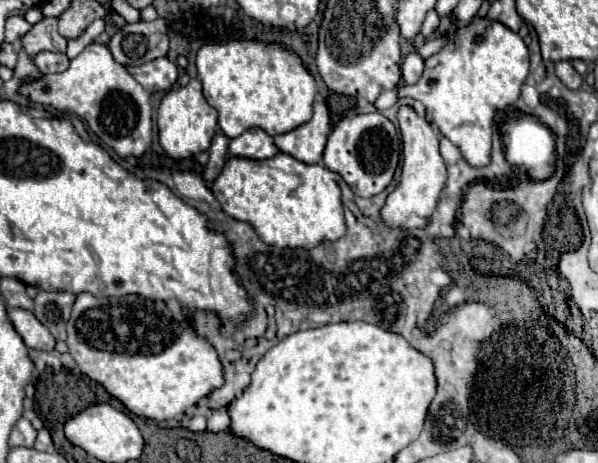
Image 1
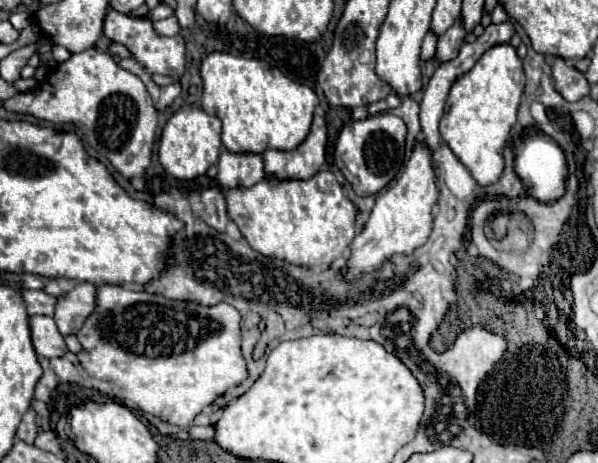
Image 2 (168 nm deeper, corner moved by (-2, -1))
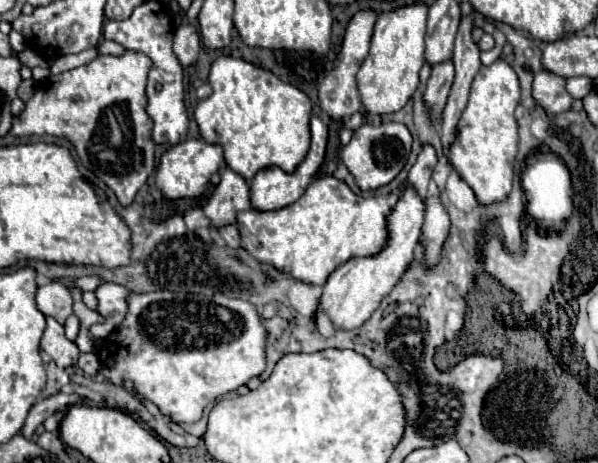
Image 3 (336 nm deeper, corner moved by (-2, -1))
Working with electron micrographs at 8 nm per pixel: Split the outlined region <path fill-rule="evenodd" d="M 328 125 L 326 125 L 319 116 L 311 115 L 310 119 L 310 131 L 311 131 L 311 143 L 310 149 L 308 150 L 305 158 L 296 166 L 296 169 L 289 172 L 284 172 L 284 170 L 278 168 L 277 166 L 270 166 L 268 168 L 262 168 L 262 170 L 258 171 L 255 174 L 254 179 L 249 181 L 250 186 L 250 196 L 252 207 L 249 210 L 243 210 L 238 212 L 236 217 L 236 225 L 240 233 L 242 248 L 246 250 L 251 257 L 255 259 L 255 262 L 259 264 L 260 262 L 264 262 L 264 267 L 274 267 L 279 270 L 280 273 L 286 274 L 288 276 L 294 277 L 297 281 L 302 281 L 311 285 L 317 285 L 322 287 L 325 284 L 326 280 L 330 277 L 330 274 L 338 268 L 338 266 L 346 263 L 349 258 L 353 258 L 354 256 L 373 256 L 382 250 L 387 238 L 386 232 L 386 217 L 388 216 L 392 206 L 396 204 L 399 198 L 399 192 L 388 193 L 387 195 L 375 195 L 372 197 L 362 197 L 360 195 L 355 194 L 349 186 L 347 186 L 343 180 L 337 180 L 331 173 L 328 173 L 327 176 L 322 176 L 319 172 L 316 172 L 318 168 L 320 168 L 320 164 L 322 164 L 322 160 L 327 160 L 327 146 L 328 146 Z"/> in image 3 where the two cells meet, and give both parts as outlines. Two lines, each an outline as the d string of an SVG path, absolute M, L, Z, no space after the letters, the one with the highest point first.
M311 115L310 119L310 131L311 131L311 143L305 158L296 166L296 169L289 172L278 168L277 166L270 166L268 168L262 168L255 174L254 179L249 181L250 196L253 208L258 208L262 211L278 210L293 204L304 194L306 188L313 182L319 172L316 172L322 164L322 160L327 160L327 146L328 146L328 125L326 125L319 116Z
M331 173L313 179L296 202L278 210L249 208L238 212L236 225L242 248L255 262L274 267L280 273L322 287L338 266L354 256L373 256L382 250L387 238L386 217L399 198L399 192L362 197Z

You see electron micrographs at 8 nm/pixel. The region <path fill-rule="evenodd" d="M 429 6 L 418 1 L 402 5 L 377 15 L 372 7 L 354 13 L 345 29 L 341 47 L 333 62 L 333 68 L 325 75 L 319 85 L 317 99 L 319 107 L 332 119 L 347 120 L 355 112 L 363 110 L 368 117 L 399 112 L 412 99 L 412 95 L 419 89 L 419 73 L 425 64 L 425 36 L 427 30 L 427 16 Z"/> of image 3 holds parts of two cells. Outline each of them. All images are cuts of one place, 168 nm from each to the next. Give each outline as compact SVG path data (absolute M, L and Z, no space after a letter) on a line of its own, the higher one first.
M418 1L377 15L370 50L359 67L355 81L363 111L380 119L381 115L399 112L419 89L419 73L425 64L425 36L429 6Z
M367 7L367 9L354 13L345 29L343 41L340 44L341 47L337 51L337 56L333 62L333 68L325 75L321 85L319 85L317 95L320 103L319 107L332 119L347 120L355 112L363 109L361 99L359 98L358 83L355 81L355 78L358 75L359 67L362 66L369 53L376 20L377 13L372 7Z

